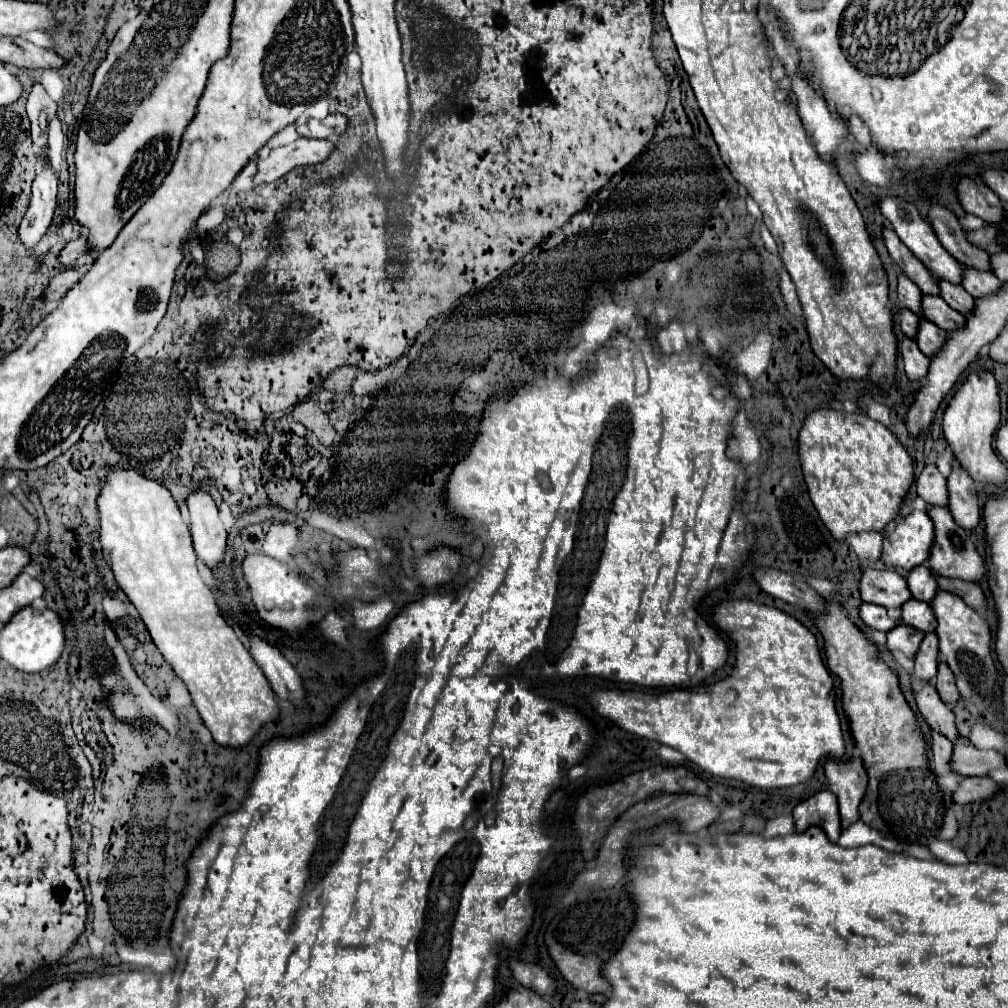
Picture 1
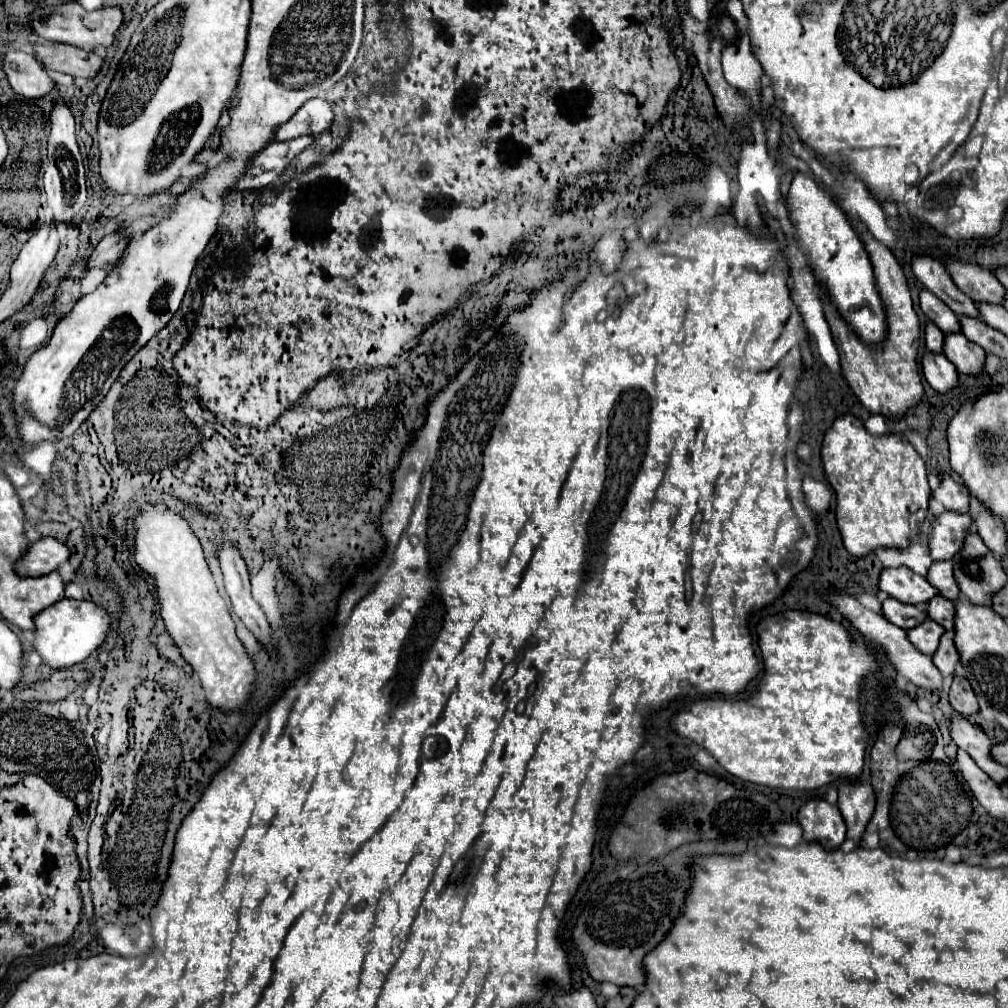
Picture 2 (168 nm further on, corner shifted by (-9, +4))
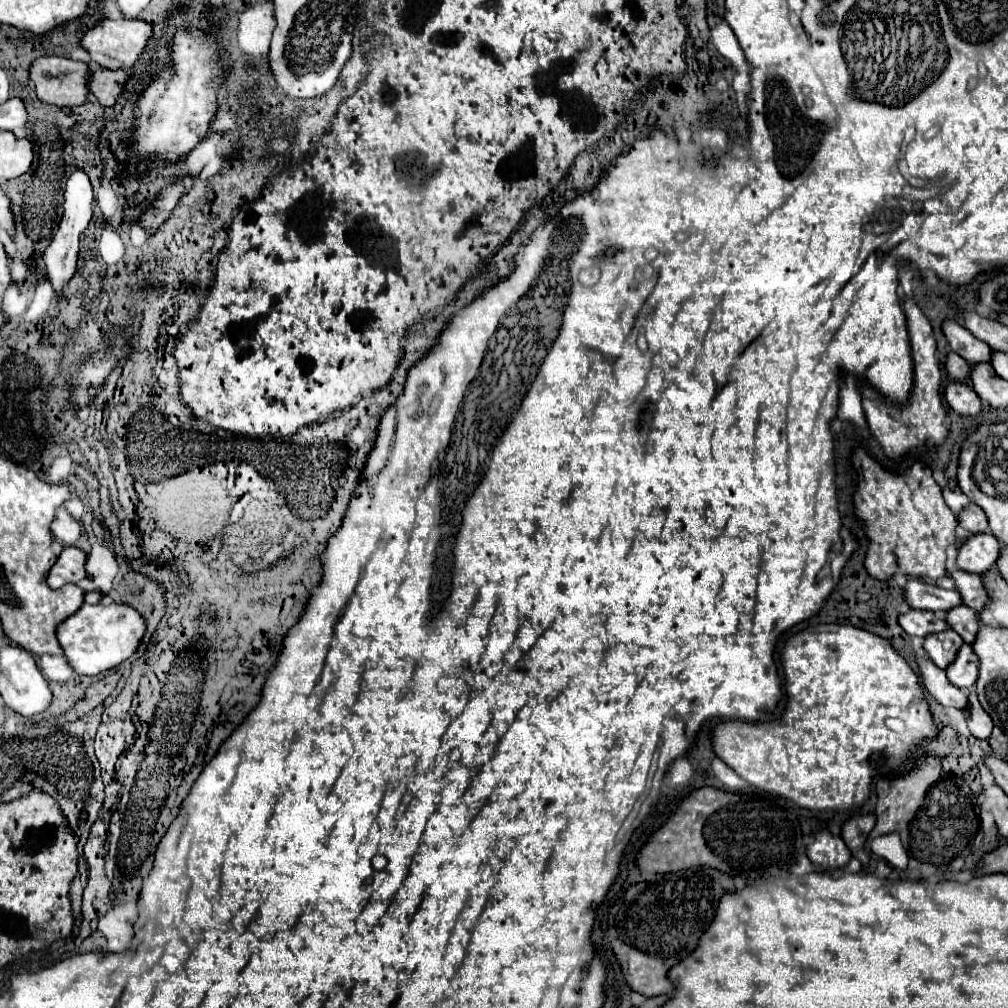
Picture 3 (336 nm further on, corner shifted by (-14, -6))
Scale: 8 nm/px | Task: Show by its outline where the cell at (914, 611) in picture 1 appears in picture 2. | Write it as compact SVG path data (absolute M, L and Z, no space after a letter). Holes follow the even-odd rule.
M935 595L927 605L927 613L929 613L929 619L941 623L941 627L953 629L953 619L955 619L955 603L953 601L949 601L941 595Z

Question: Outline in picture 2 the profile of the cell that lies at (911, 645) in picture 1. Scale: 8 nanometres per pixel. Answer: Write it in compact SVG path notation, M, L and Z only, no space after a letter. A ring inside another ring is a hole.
M927 619L927 621L923 621L921 625L913 627L907 635L909 635L909 641L913 641L915 647L917 647L921 653L933 655L933 653L937 651L937 647L939 647L939 639L941 639L943 633L945 633L945 629L943 629L939 623Z

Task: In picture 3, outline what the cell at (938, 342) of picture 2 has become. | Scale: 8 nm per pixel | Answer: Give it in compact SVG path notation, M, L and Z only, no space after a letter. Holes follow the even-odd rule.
M948 351L946 355L946 371L950 375L950 379L960 379L964 383L968 383L968 363L954 351Z

